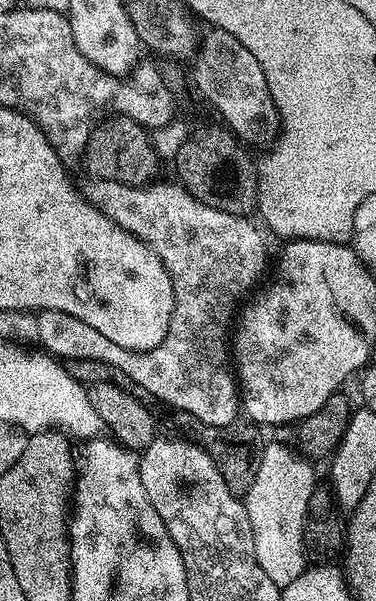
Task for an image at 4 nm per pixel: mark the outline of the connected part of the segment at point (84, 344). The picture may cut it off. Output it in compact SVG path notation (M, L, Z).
M93 177L91 181L82 186L82 193L88 202L110 216L110 220L148 243L148 247L162 260L174 288L174 312L170 316L170 328L158 348L127 350L106 340L106 336L102 336L98 328L90 328L90 324L66 312L41 310L36 314L39 345L57 360L102 360L102 364L114 364L114 368L126 372L126 376L130 376L134 384L142 384L146 392L154 392L157 403L165 402L166 405L197 418L204 426L229 426L237 421L242 410L238 382L230 365L230 327L233 325L238 303L253 289L251 286L259 280L260 273L268 262L268 250L260 235L261 227L255 221L252 223L251 217L222 212L218 208L202 204L189 190L174 182L157 181L143 186L127 186L118 184L116 180L97 177Z

